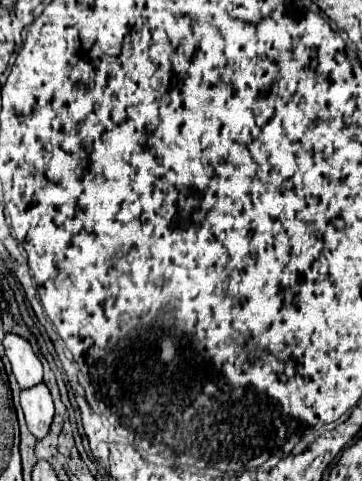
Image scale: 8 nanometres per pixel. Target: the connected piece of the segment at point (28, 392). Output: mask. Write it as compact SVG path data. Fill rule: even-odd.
M45 383L21 391L21 407L25 421L35 439L43 439L49 433L53 421L53 399Z

